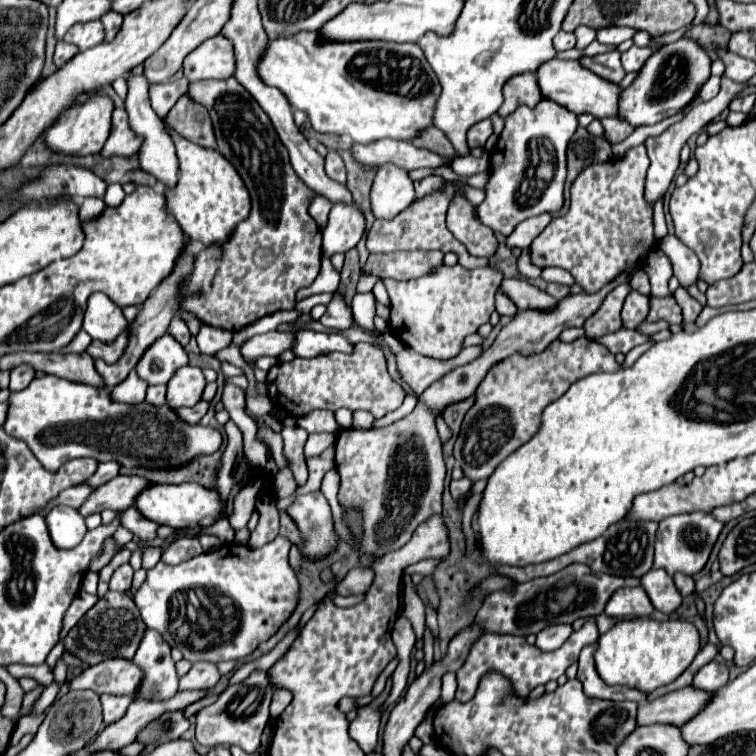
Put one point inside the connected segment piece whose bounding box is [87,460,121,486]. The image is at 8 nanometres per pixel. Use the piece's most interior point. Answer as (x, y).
(107, 470)

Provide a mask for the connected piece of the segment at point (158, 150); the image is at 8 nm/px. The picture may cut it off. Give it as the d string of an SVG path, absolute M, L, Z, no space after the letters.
M129 76L127 86L129 86L129 94L127 94L125 108L127 108L127 114L129 114L129 126L139 138L143 138L141 148L137 152L139 168L143 172L151 174L153 178L157 178L161 184L165 184L165 188L173 188L179 180L179 160L177 160L177 154L175 154L175 144L173 144L169 132L165 130L163 120L157 116L157 112L149 104L149 96L147 96L149 82L147 82L145 76Z

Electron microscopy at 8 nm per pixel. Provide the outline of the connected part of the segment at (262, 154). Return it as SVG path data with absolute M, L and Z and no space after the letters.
M205 80L205 82L193 82L189 84L189 94L195 102L203 104L213 120L215 136L217 136L217 150L235 166L239 176L243 178L249 194L251 194L251 216L239 224L235 234L223 244L223 256L217 266L217 274L211 282L211 288L205 292L199 292L197 296L191 296L183 302L183 308L195 316L203 324L225 328L229 332L237 332L245 328L247 324L253 324L255 320L273 314L277 310L293 310L295 306L295 294L301 288L307 288L315 282L315 278L321 272L321 228L317 226L315 218L309 214L309 204L315 196L293 172L289 164L287 150L283 148L269 116L263 112L263 108L253 100L253 96L235 80Z

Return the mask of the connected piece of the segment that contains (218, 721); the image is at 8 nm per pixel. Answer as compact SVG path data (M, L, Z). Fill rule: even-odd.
M253 672L241 684L229 686L217 702L201 708L197 712L197 728L195 738L201 746L239 746L247 754L255 754L261 744L263 728L269 720L269 704L271 704L271 688L267 684L265 672Z

